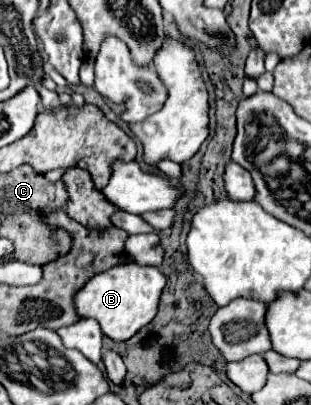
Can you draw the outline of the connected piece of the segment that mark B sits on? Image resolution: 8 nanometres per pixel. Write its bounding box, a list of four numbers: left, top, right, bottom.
[75,264,165,342]

